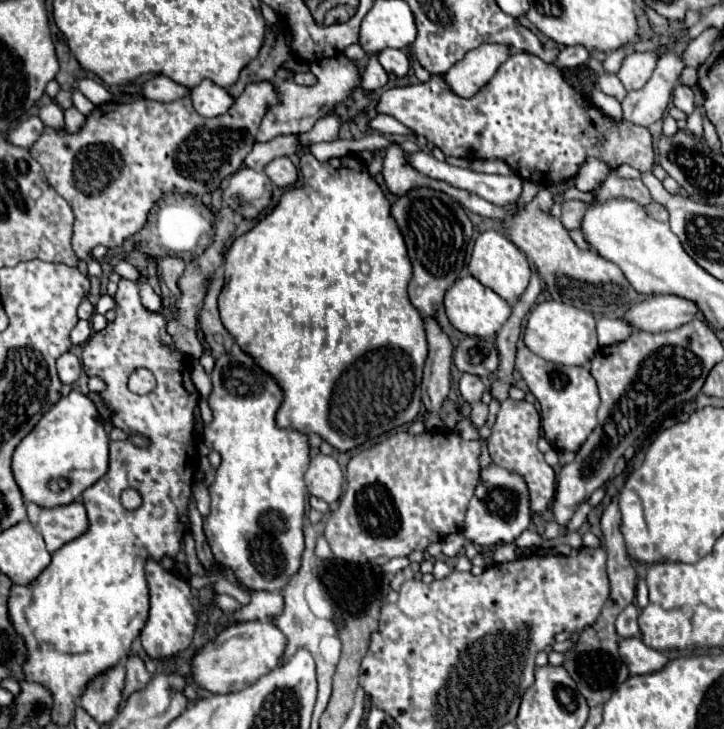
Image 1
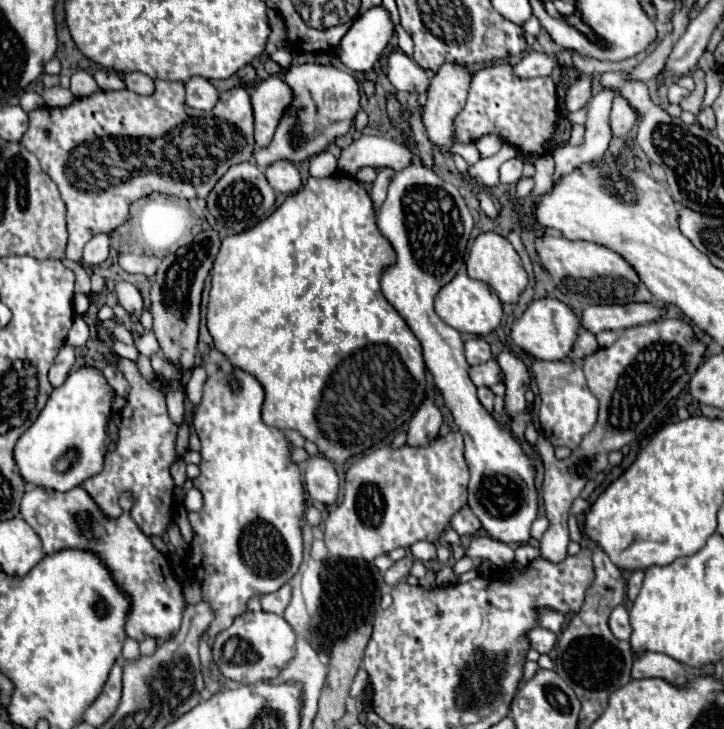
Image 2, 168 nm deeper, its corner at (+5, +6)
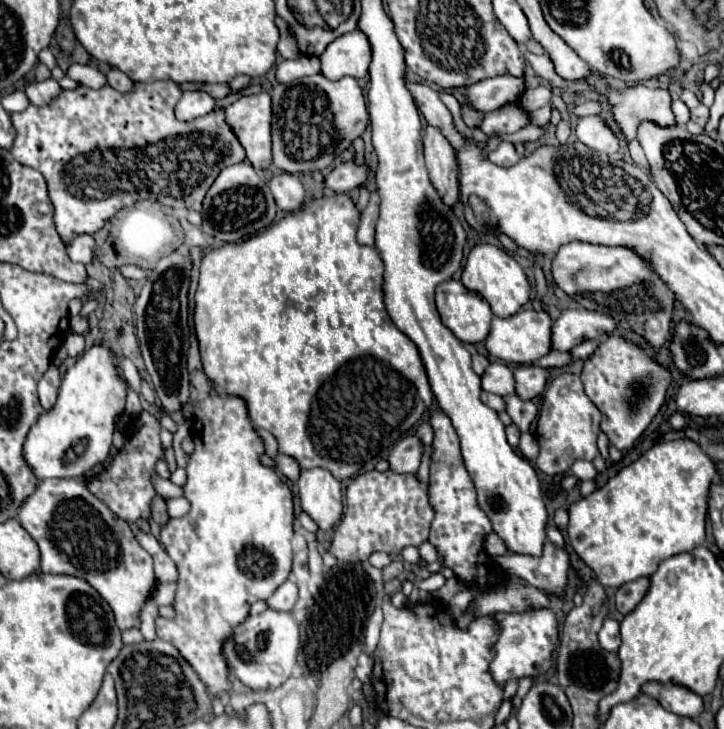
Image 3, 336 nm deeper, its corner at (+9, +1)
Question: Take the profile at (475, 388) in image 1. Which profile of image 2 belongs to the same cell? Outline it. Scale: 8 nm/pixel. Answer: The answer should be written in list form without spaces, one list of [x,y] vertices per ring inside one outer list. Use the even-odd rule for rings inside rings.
[[[491,358],[485,364],[471,368],[471,380],[475,386],[493,386],[501,382],[501,368],[497,358]]]

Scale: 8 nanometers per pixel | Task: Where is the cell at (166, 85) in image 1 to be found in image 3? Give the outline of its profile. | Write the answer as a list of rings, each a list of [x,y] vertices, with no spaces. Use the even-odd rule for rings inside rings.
[[[111,69],[109,73],[107,73],[107,81],[109,81],[109,85],[113,87],[113,89],[117,89],[117,91],[121,91],[121,93],[129,93],[129,91],[133,91],[133,81],[123,73],[123,71],[119,71],[119,69]]]

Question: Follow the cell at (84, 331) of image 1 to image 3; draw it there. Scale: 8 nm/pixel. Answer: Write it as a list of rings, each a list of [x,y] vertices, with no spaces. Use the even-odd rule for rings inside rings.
[[[69,333],[67,339],[65,339],[65,347],[67,347],[69,357],[81,355],[81,353],[85,351],[85,339],[83,339],[83,335],[79,335],[79,333]]]

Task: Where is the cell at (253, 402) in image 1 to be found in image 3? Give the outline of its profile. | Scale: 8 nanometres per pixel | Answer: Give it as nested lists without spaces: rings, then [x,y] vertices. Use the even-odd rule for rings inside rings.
[[[211,393],[209,397],[197,401],[191,437],[195,451],[191,453],[185,467],[187,483],[183,485],[185,497],[191,503],[191,511],[181,519],[169,519],[169,523],[161,529],[161,543],[179,569],[177,595],[173,601],[177,615],[175,619],[157,617],[157,637],[173,643],[179,649],[179,653],[199,673],[209,695],[219,695],[231,689],[229,669],[221,655],[223,641],[241,621],[247,619],[251,603],[273,595],[273,591],[287,579],[291,571],[291,537],[295,513],[293,495],[287,483],[275,473],[275,469],[261,463],[265,443],[249,419],[247,403],[243,397]]]

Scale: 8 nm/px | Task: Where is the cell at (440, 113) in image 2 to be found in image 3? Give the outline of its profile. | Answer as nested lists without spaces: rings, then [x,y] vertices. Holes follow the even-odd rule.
[[[427,125],[423,131],[423,147],[425,165],[429,169],[429,179],[433,181],[433,187],[441,193],[447,205],[453,205],[459,195],[457,149],[449,143],[441,129],[433,125]]]

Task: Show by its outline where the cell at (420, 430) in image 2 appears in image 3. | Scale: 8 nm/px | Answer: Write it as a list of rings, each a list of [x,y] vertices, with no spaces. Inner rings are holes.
[[[407,435],[395,443],[389,453],[389,465],[397,473],[417,473],[423,453],[423,443],[417,435]]]

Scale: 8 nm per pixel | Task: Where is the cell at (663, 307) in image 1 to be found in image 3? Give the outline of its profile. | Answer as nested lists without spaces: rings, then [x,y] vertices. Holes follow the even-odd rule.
[[[567,309],[553,323],[551,345],[559,351],[569,351],[587,339],[599,339],[617,329],[617,321],[611,315],[587,311],[587,309]]]

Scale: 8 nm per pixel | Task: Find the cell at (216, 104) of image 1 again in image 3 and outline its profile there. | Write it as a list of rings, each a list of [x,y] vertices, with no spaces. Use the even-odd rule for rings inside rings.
[[[185,91],[175,107],[175,117],[179,121],[193,121],[215,109],[215,99],[205,91]]]

